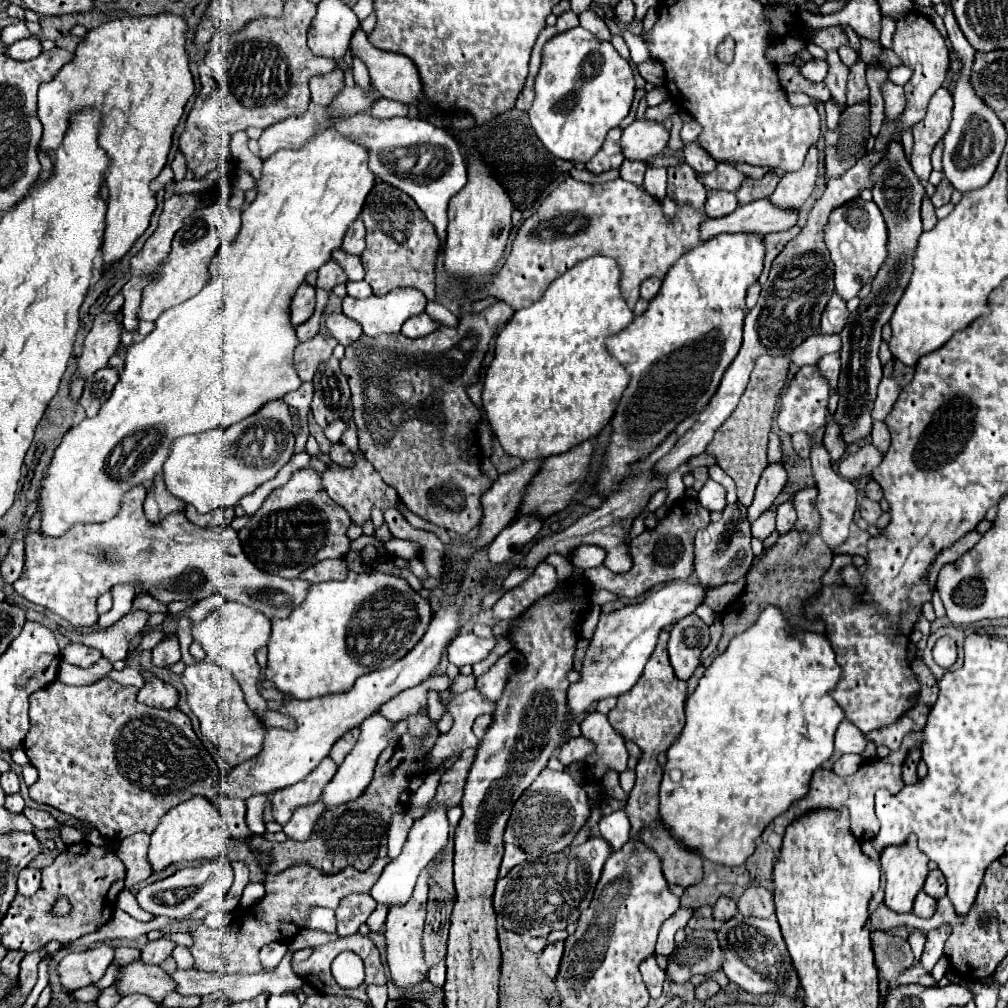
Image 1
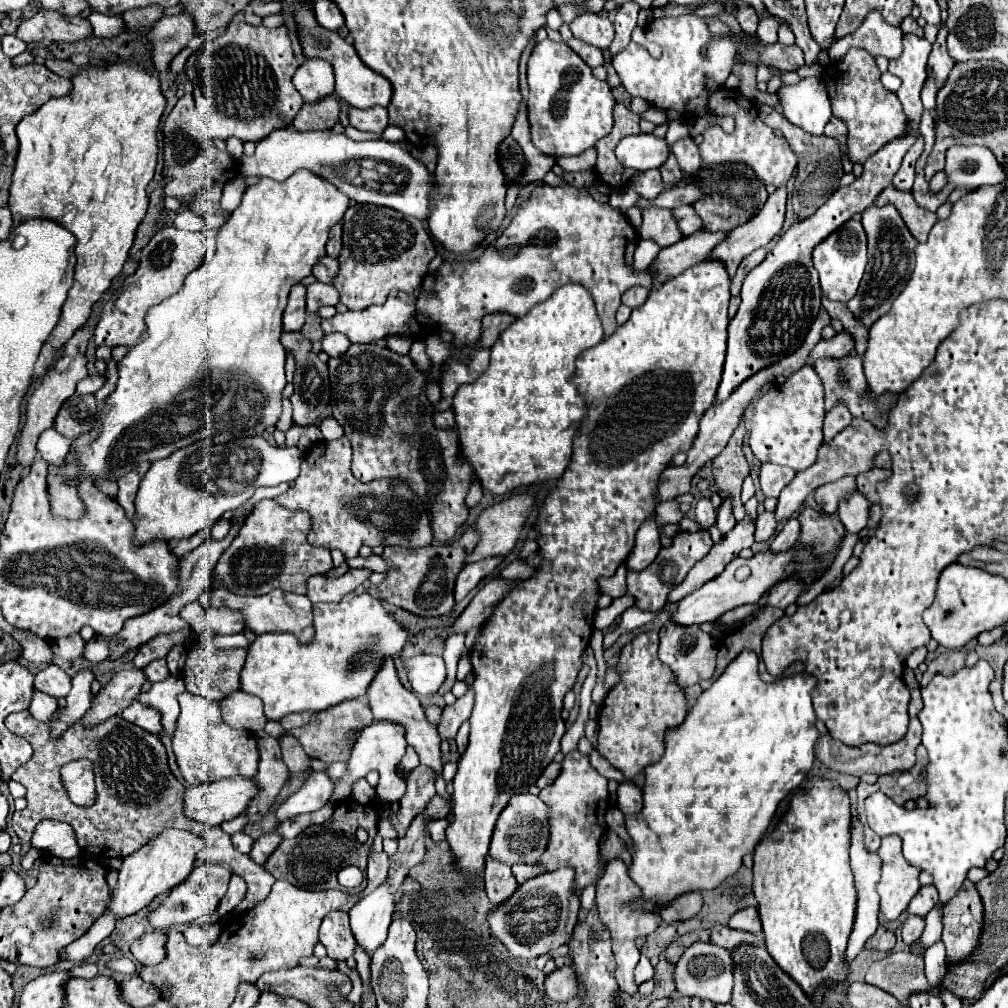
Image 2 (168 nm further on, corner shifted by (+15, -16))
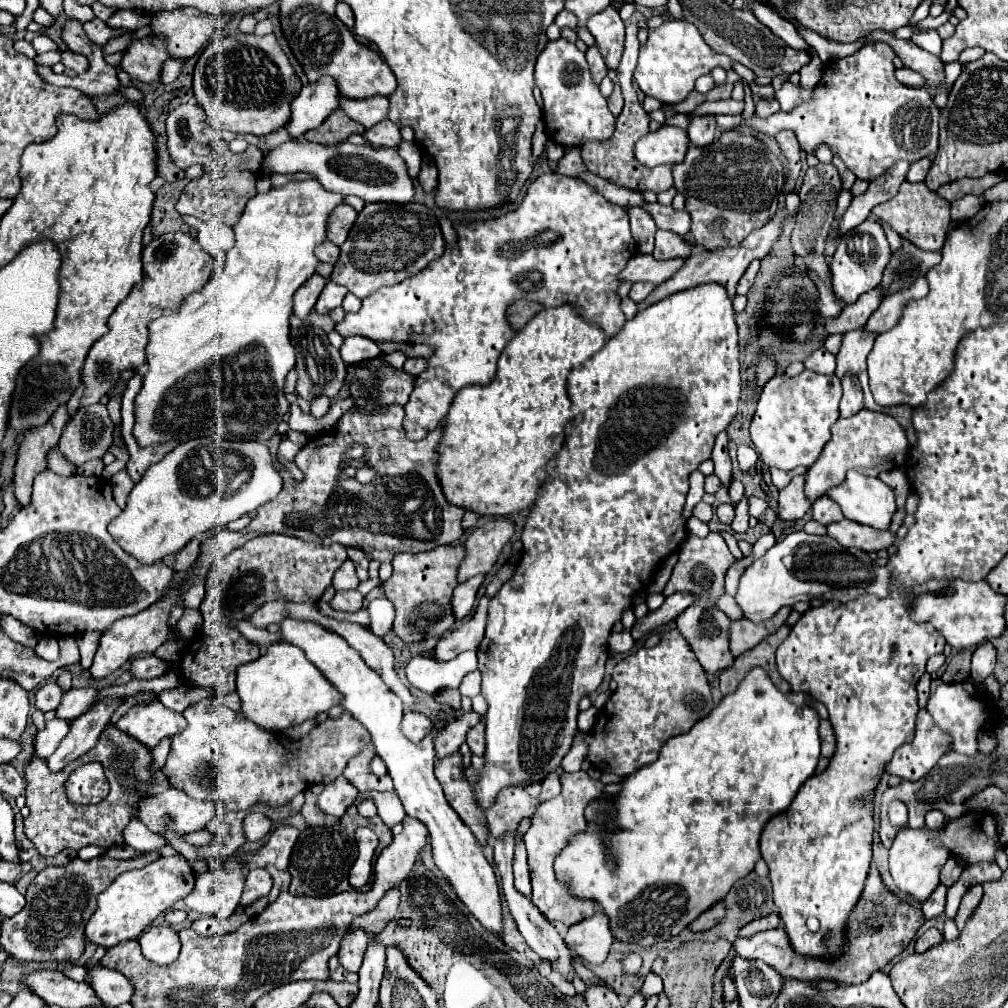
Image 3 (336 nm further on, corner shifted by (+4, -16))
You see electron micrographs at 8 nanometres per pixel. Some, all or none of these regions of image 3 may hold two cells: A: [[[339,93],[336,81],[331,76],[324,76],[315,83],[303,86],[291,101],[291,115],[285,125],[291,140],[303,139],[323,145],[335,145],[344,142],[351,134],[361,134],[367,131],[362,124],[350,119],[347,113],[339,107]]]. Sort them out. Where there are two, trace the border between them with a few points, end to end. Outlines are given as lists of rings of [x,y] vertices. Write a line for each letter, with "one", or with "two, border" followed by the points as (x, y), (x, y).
A: two, border (338, 107), (317, 127), (309, 129), (301, 137)

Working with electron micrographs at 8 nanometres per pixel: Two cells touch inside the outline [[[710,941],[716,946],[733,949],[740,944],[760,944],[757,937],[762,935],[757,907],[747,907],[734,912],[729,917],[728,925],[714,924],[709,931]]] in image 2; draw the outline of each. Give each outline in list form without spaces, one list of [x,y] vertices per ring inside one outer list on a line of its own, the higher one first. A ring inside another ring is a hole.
[[[747,907],[734,912],[728,920],[729,928],[749,932],[754,936],[761,937],[762,924],[760,922],[757,907]]]
[[[714,924],[709,931],[710,941],[716,946],[722,946],[725,949],[733,949],[740,944],[760,944],[761,940],[749,932],[734,930],[728,925]]]

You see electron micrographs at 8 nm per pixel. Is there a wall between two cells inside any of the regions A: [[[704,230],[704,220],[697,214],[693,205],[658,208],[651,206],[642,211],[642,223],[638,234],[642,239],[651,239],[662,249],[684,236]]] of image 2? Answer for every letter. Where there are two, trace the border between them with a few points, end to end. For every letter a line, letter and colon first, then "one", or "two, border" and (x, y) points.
A: two, border (673, 209), (672, 214), (683, 236)

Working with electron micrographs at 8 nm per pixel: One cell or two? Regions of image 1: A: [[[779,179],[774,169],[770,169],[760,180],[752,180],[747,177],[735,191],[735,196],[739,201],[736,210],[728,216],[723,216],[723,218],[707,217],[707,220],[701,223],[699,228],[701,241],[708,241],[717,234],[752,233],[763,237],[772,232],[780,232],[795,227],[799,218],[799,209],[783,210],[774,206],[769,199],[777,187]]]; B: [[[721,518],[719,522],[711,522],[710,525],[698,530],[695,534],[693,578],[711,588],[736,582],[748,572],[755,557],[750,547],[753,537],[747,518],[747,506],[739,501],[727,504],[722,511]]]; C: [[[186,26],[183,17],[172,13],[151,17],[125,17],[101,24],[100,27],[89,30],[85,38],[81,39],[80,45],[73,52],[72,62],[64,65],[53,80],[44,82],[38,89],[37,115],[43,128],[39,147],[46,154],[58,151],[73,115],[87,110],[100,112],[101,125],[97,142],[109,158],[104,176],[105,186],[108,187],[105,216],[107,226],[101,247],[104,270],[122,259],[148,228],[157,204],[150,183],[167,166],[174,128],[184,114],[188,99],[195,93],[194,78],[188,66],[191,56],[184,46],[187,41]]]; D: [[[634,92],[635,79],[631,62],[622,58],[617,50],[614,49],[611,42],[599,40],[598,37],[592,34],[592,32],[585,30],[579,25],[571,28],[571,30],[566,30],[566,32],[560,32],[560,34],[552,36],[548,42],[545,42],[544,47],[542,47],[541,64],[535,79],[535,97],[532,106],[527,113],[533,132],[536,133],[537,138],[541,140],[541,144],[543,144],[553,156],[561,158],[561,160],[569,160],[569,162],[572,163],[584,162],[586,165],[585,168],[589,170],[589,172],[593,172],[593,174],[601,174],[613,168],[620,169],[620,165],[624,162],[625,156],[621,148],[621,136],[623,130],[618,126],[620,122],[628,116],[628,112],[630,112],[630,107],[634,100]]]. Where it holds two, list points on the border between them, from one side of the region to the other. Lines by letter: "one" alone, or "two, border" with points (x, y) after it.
A: two, border (768, 199), (760, 198), (739, 206)
B: one
C: one
D: two, border (617, 127), (612, 128), (605, 135), (600, 147), (585, 163)

